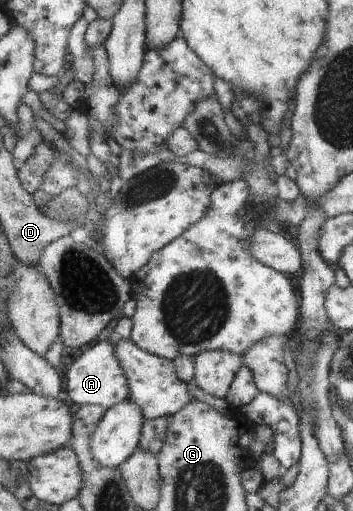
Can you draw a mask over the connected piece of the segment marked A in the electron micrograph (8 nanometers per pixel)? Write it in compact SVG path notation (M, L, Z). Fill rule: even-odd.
M104 339L83 351L69 367L65 387L76 407L101 405L110 409L128 400L130 385L127 384L127 372L123 372L123 364L119 364L119 356L115 356L113 339Z

